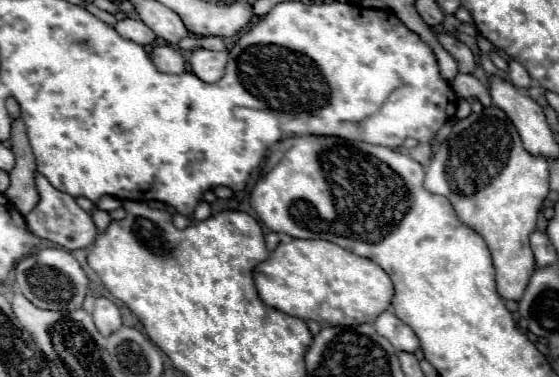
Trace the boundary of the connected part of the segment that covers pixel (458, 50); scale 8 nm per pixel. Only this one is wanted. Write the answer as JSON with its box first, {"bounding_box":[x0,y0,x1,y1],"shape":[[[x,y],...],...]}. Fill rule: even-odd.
{"bounding_box":[437,32,477,74],"shape":[[[439,32],[437,38],[439,38],[441,46],[447,48],[447,52],[457,60],[461,74],[473,74],[473,72],[475,72],[477,62],[475,62],[473,52],[469,50],[469,46],[465,46],[465,44],[459,42],[457,38],[453,38],[453,36],[449,36],[449,34],[443,34],[443,32]]]}

